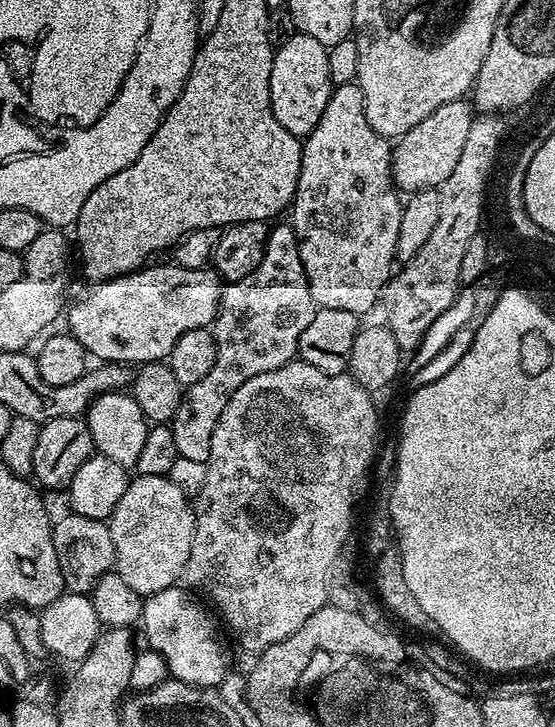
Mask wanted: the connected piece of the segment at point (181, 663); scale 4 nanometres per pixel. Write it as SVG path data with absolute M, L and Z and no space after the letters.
M173 586L162 593L164 625L153 634L150 647L158 654L162 654L171 679L181 680L196 688L215 689L230 671L228 648L216 629L217 617L211 611L208 613L195 598L197 599L184 586Z

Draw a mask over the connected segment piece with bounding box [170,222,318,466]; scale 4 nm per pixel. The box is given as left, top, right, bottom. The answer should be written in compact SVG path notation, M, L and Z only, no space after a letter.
M288 222L273 227L262 262L246 278L223 285L220 308L210 325L218 358L214 358L214 366L202 382L184 388L184 397L170 421L176 454L181 461L189 460L197 466L208 463L214 426L218 426L218 418L222 418L222 410L226 410L226 402L230 402L234 390L266 370L278 370L297 359L302 330L310 326L317 307L308 289L296 231Z

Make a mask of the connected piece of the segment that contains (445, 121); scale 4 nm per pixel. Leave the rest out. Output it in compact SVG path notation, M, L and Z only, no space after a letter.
M467 99L446 102L446 106L438 106L438 110L426 114L418 126L399 137L392 150L392 183L397 189L404 194L427 188L439 189L440 184L450 178L462 149L466 147L473 119L474 108Z

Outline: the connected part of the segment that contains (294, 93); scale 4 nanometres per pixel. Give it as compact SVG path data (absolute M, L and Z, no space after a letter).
M297 32L290 42L275 49L270 70L270 102L272 113L283 128L298 137L309 136L326 110L326 102L334 87L330 78L330 66L326 62L328 50L322 42Z

